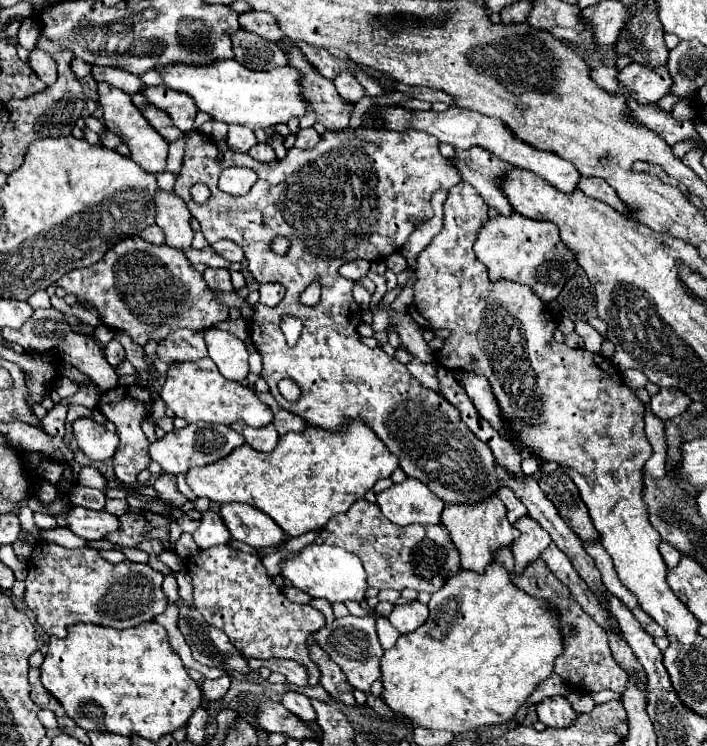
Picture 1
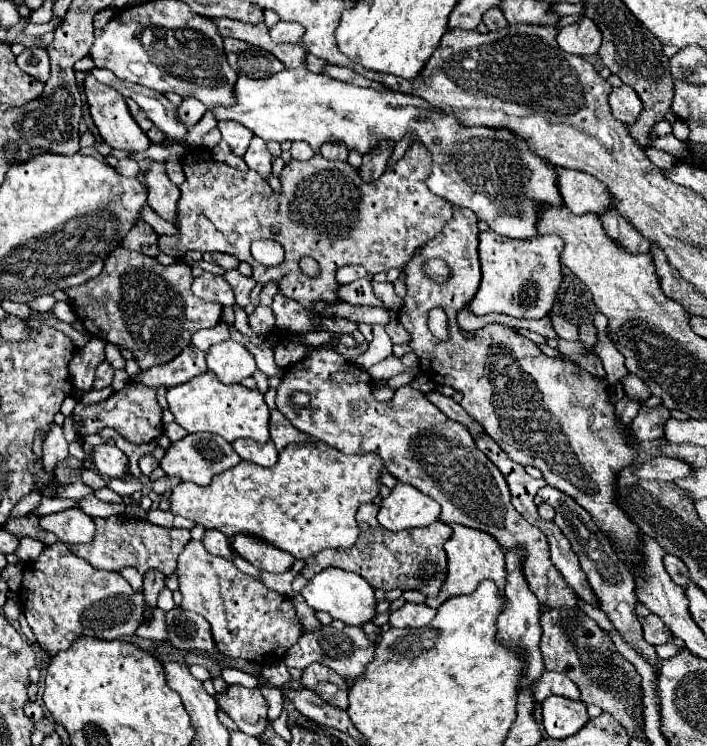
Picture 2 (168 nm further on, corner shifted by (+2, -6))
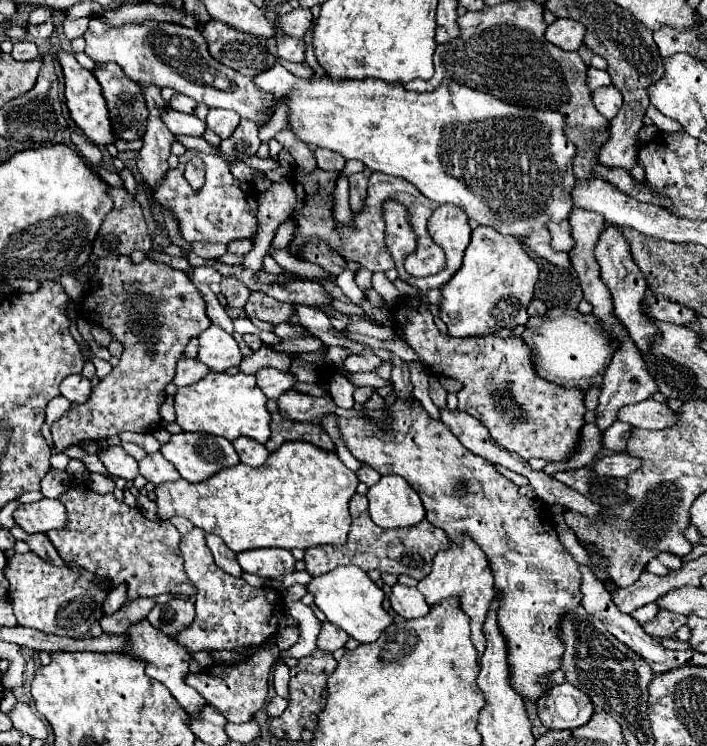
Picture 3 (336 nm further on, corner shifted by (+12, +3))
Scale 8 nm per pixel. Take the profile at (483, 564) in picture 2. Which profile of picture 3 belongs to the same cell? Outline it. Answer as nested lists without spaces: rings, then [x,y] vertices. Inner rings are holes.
[[[464,536],[460,544],[450,542],[448,550],[440,550],[434,556],[434,566],[432,572],[418,582],[418,590],[422,592],[422,596],[426,598],[426,602],[432,606],[448,596],[460,596],[460,608],[470,616],[470,626],[472,626],[472,642],[478,650],[478,658],[484,652],[484,634],[482,634],[482,624],[486,620],[486,612],[488,606],[494,598],[494,578],[492,578],[492,570],[488,564],[488,558],[484,556],[482,548],[478,548],[478,544],[470,538]]]

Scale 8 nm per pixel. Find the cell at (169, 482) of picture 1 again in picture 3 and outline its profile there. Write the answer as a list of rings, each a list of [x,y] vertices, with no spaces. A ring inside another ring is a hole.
[[[160,452],[156,454],[146,454],[140,462],[138,462],[140,474],[152,482],[152,484],[162,484],[162,482],[170,482],[170,480],[178,480],[180,474],[176,472],[176,468],[172,468],[172,464],[168,464],[168,460],[164,460],[164,456],[160,456]]]

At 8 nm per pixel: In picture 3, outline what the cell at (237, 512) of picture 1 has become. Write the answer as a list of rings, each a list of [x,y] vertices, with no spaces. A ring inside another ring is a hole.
[[[262,548],[252,552],[236,554],[238,564],[244,572],[252,572],[264,578],[278,578],[288,572],[294,572],[294,556],[284,548]]]

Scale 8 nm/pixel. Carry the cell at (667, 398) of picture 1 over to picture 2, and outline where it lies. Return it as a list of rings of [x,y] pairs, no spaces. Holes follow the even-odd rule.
[[[642,405],[638,415],[634,417],[634,421],[630,423],[630,433],[640,443],[654,441],[654,439],[662,437],[662,433],[664,433],[662,425],[666,423],[666,419],[670,419],[670,411],[666,407],[648,409],[646,405]]]

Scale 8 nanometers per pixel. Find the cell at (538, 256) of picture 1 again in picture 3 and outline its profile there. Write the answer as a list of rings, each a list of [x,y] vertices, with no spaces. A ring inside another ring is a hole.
[[[478,226],[476,230],[472,230],[472,240],[470,240],[470,246],[466,248],[460,270],[442,288],[440,312],[442,312],[442,320],[448,326],[448,334],[456,336],[456,338],[486,336],[486,334],[490,334],[492,328],[498,328],[498,326],[516,328],[520,324],[526,324],[530,318],[528,304],[534,298],[536,280],[538,280],[538,266],[532,260],[532,256],[526,252],[526,248],[518,236],[502,236],[494,228]]]

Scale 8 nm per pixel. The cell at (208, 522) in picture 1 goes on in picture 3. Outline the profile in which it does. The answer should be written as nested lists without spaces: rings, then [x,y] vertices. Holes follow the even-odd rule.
[[[206,534],[206,542],[208,542],[208,548],[212,550],[214,554],[214,562],[228,574],[232,576],[240,576],[242,574],[242,568],[240,564],[236,562],[236,556],[234,552],[224,544],[224,540],[220,540],[220,536],[214,536],[214,534]]]

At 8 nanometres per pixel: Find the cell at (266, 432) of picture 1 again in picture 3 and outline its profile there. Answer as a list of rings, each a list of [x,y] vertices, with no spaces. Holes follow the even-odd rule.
[[[240,436],[236,438],[234,442],[234,448],[240,456],[240,462],[248,464],[248,466],[262,466],[268,458],[268,450],[264,444],[256,442],[256,440],[250,440],[248,436]]]

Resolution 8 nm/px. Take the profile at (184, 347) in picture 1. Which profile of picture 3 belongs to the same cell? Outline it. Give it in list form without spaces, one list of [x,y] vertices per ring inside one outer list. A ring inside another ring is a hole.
[[[182,356],[176,364],[176,374],[174,374],[174,384],[176,386],[188,386],[194,384],[194,380],[202,378],[208,372],[208,366],[204,366],[204,362],[200,362],[198,358],[188,358]]]

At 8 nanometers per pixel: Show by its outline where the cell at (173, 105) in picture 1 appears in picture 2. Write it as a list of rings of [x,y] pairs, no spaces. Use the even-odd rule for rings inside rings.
[[[186,97],[178,107],[178,117],[188,129],[194,127],[204,113],[206,113],[206,105],[202,105],[200,101],[194,101],[194,97]]]

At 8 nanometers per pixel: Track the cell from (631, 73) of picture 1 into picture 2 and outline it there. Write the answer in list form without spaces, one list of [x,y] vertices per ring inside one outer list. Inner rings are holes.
[[[620,85],[620,87],[612,89],[612,93],[610,93],[608,99],[610,99],[612,115],[614,115],[618,121],[634,123],[634,121],[638,119],[638,113],[642,111],[642,101],[640,101],[640,97],[634,93],[632,87]]]

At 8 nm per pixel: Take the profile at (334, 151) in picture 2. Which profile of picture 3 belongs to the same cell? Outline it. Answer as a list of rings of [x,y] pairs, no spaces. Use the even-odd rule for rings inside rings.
[[[316,148],[314,150],[314,158],[316,158],[316,162],[318,162],[318,166],[322,170],[336,170],[336,172],[340,172],[344,168],[344,164],[346,164],[346,160],[340,154],[328,152],[326,148]]]

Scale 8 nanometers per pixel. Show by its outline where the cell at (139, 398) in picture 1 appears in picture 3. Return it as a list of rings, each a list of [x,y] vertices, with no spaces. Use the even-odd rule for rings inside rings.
[[[130,256],[94,258],[94,272],[92,272],[92,276],[90,276],[88,282],[90,282],[90,286],[88,286],[88,290],[84,292],[84,298],[82,298],[82,304],[80,304],[80,316],[86,318],[86,320],[90,320],[94,326],[98,324],[98,326],[106,328],[106,330],[110,332],[110,336],[112,336],[114,340],[118,340],[118,342],[124,346],[124,352],[122,352],[122,356],[120,356],[120,364],[118,364],[104,380],[100,380],[100,382],[92,388],[92,396],[88,396],[88,400],[82,402],[82,404],[72,402],[70,410],[68,410],[62,418],[58,418],[58,420],[52,424],[52,440],[54,440],[54,446],[58,448],[58,452],[64,452],[64,448],[70,446],[70,444],[80,444],[80,442],[90,440],[90,438],[108,438],[108,436],[120,434],[120,432],[124,432],[124,430],[128,430],[128,432],[152,432],[152,430],[156,430],[156,428],[160,426],[160,422],[162,422],[162,418],[160,418],[160,414],[158,414],[158,408],[160,408],[160,404],[164,402],[164,386],[174,378],[174,368],[176,368],[178,358],[184,354],[184,348],[186,348],[188,340],[194,338],[194,336],[198,336],[200,332],[204,332],[204,328],[208,328],[208,326],[212,324],[210,318],[206,316],[206,300],[204,300],[204,296],[200,294],[200,290],[190,282],[188,274],[186,274],[186,272],[180,272],[180,270],[174,270],[174,268],[170,268],[170,266],[164,264],[164,262],[156,262],[156,260],[146,258],[144,262],[134,264]]]

